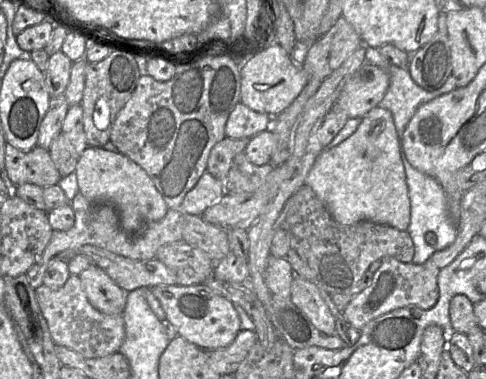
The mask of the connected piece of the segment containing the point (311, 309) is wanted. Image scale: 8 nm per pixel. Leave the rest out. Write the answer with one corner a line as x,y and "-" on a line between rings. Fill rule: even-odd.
294,276
291,288
291,300
310,319
323,334
336,334
335,319
323,300
320,289
313,281

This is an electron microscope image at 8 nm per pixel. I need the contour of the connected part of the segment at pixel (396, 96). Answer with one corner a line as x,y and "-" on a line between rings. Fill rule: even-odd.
367,48
366,60
384,69
389,75
389,87
379,106
392,113
400,148
405,128
417,108
455,89
456,79
451,74
440,88
428,91
413,81
407,67
398,67
389,63
379,53
378,48

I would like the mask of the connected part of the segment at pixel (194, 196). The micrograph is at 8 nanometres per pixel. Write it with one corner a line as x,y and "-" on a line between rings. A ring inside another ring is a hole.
206,170
195,187
186,194
178,211
202,217
204,211
220,202
226,193
225,182

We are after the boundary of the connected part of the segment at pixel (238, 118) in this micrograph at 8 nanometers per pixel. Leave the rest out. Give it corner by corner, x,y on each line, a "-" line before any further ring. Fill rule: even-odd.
239,102
227,119
225,136
232,139
250,139
269,130
274,118
255,112

